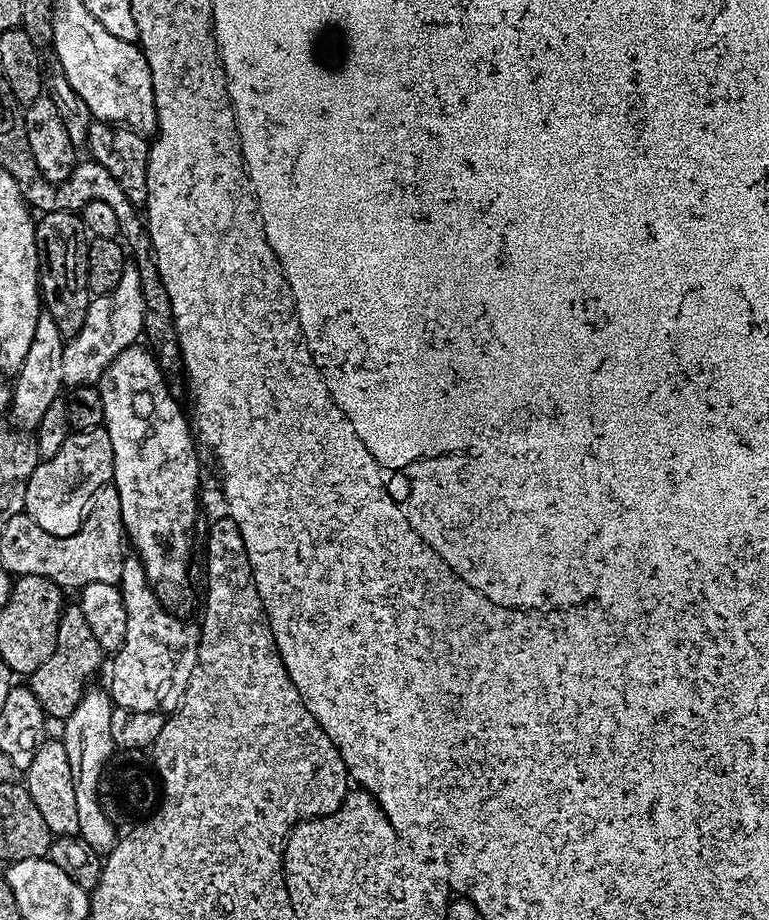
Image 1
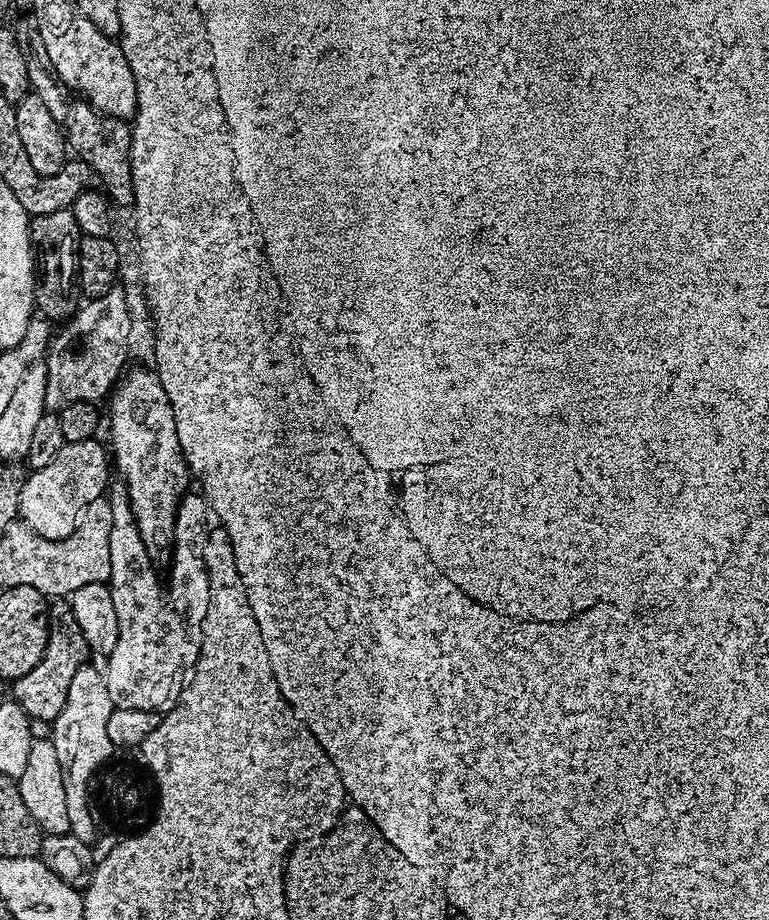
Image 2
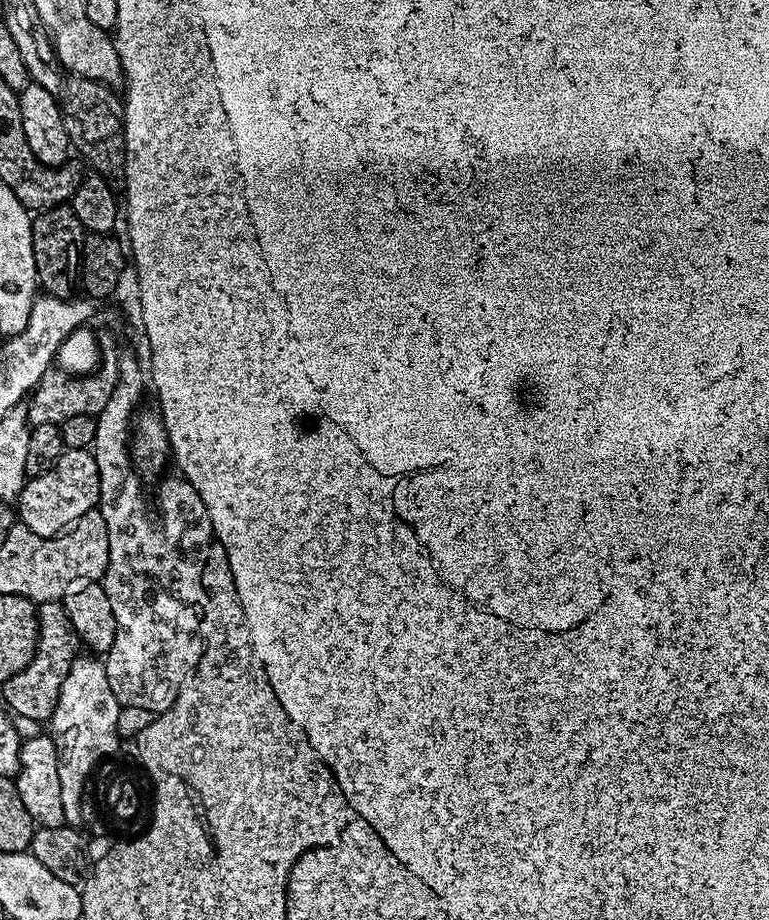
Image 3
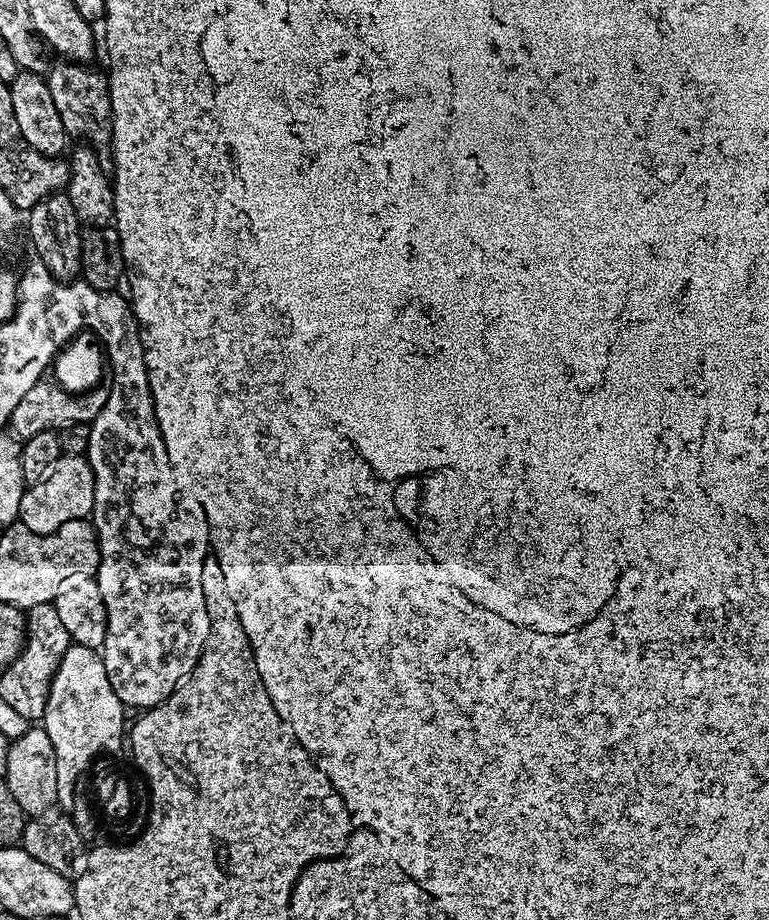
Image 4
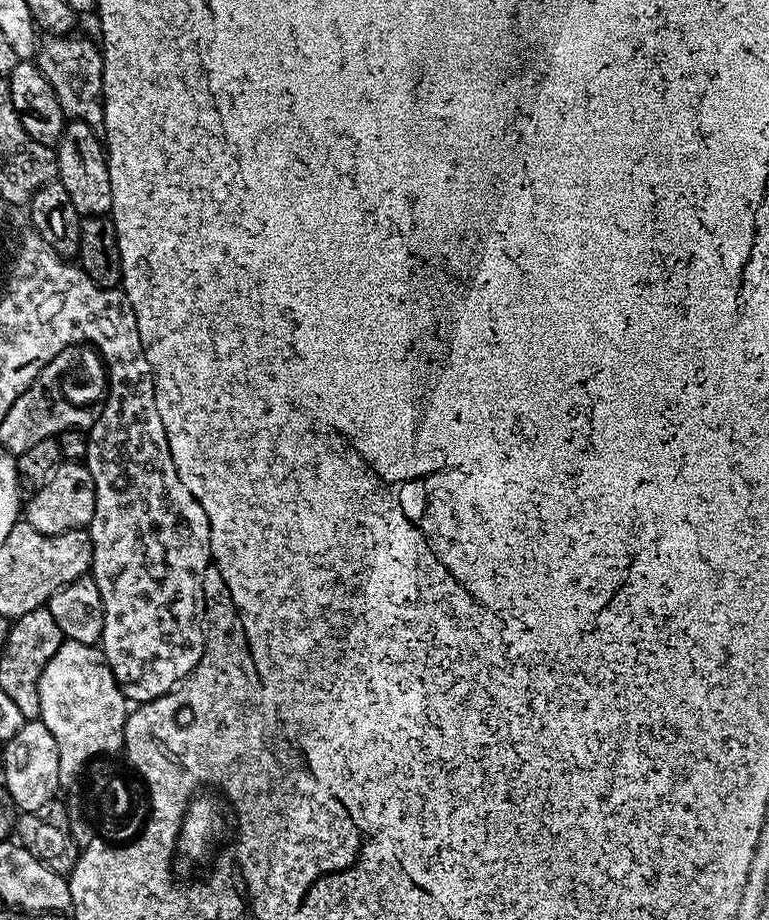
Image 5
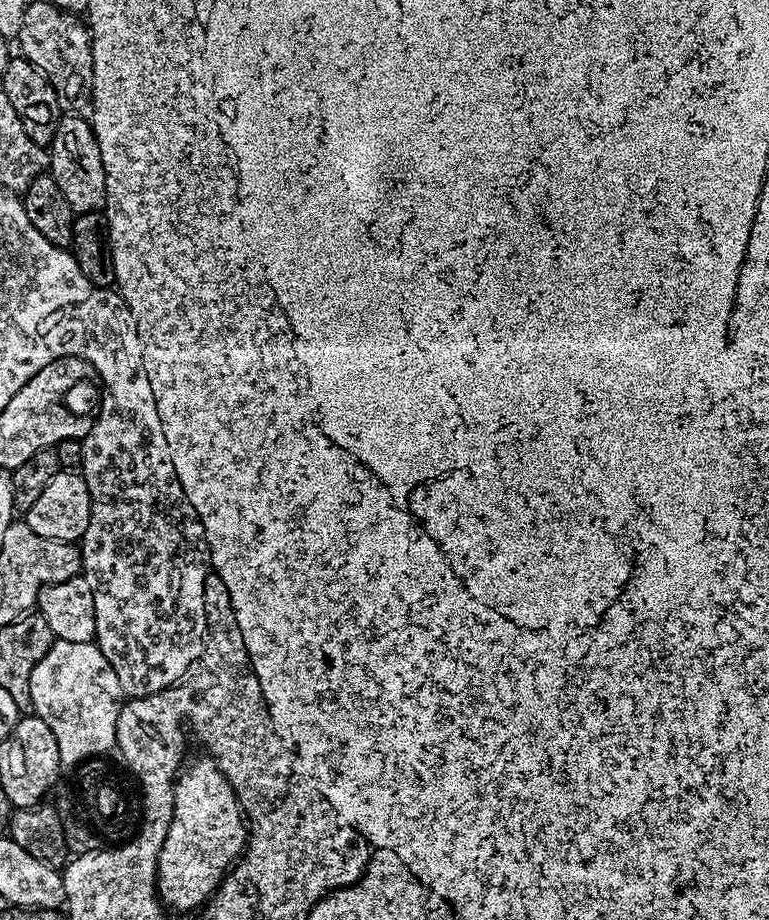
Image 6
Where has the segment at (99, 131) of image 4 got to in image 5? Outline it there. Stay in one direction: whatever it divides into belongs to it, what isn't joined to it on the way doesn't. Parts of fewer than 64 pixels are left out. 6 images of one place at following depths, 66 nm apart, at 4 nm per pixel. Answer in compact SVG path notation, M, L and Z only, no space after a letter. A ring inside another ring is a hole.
M45 35L35 51L34 63L50 86L54 86L65 117L100 126L104 123L104 58L97 45L95 48L90 41L76 35Z

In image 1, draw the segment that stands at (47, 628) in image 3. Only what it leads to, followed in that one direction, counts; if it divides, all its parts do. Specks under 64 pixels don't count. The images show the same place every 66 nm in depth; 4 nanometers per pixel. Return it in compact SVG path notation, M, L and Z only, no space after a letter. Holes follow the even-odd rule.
M68 602L64 605L64 612L58 622L58 642L54 654L38 666L38 670L30 673L30 687L38 698L45 716L53 716L67 720L78 706L86 689L88 679L100 668L100 663L106 660L106 654L98 646L98 638L90 631L86 622L86 614L82 614L79 603Z

